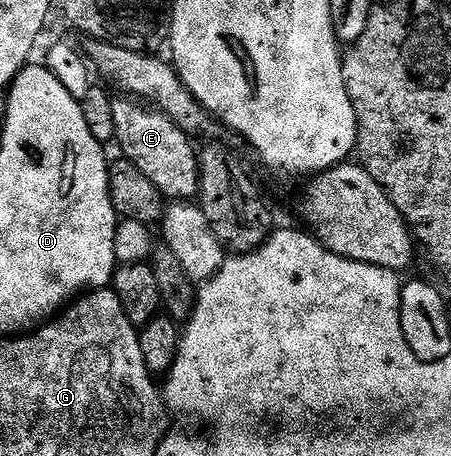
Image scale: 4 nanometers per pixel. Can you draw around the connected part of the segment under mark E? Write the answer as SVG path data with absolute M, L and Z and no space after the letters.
M131 97L113 98L113 121L117 125L115 143L120 147L122 158L128 159L145 177L160 190L167 201L191 201L199 193L200 152L191 144L192 136L183 131L167 114Z

